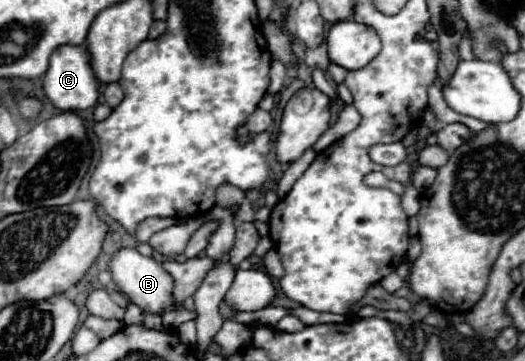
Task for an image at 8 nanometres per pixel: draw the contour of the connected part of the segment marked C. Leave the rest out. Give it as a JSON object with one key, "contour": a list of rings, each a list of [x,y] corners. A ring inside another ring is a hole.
{"contour":[[[63,45],[51,55],[49,69],[43,77],[43,91],[47,99],[61,111],[83,111],[97,105],[99,83],[91,67],[91,53],[85,45]]]}

